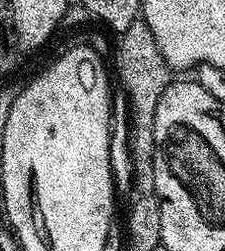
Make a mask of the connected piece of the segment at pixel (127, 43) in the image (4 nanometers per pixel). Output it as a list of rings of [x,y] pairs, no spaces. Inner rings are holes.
[[[137,19],[133,23],[129,23],[129,27],[125,32],[118,34],[117,40],[119,41],[115,45],[115,69],[113,65],[113,73],[119,76],[119,81],[123,84],[123,89],[127,92],[127,101],[131,104],[131,169],[135,172],[135,193],[141,197],[150,197],[154,194],[155,184],[153,183],[153,151],[155,150],[155,140],[153,139],[153,115],[157,111],[157,102],[161,100],[161,95],[167,89],[167,86],[171,84],[173,80],[173,70],[168,65],[165,55],[161,55],[161,47],[157,47],[157,39],[153,39],[153,31],[149,31],[147,24],[142,19]]]

